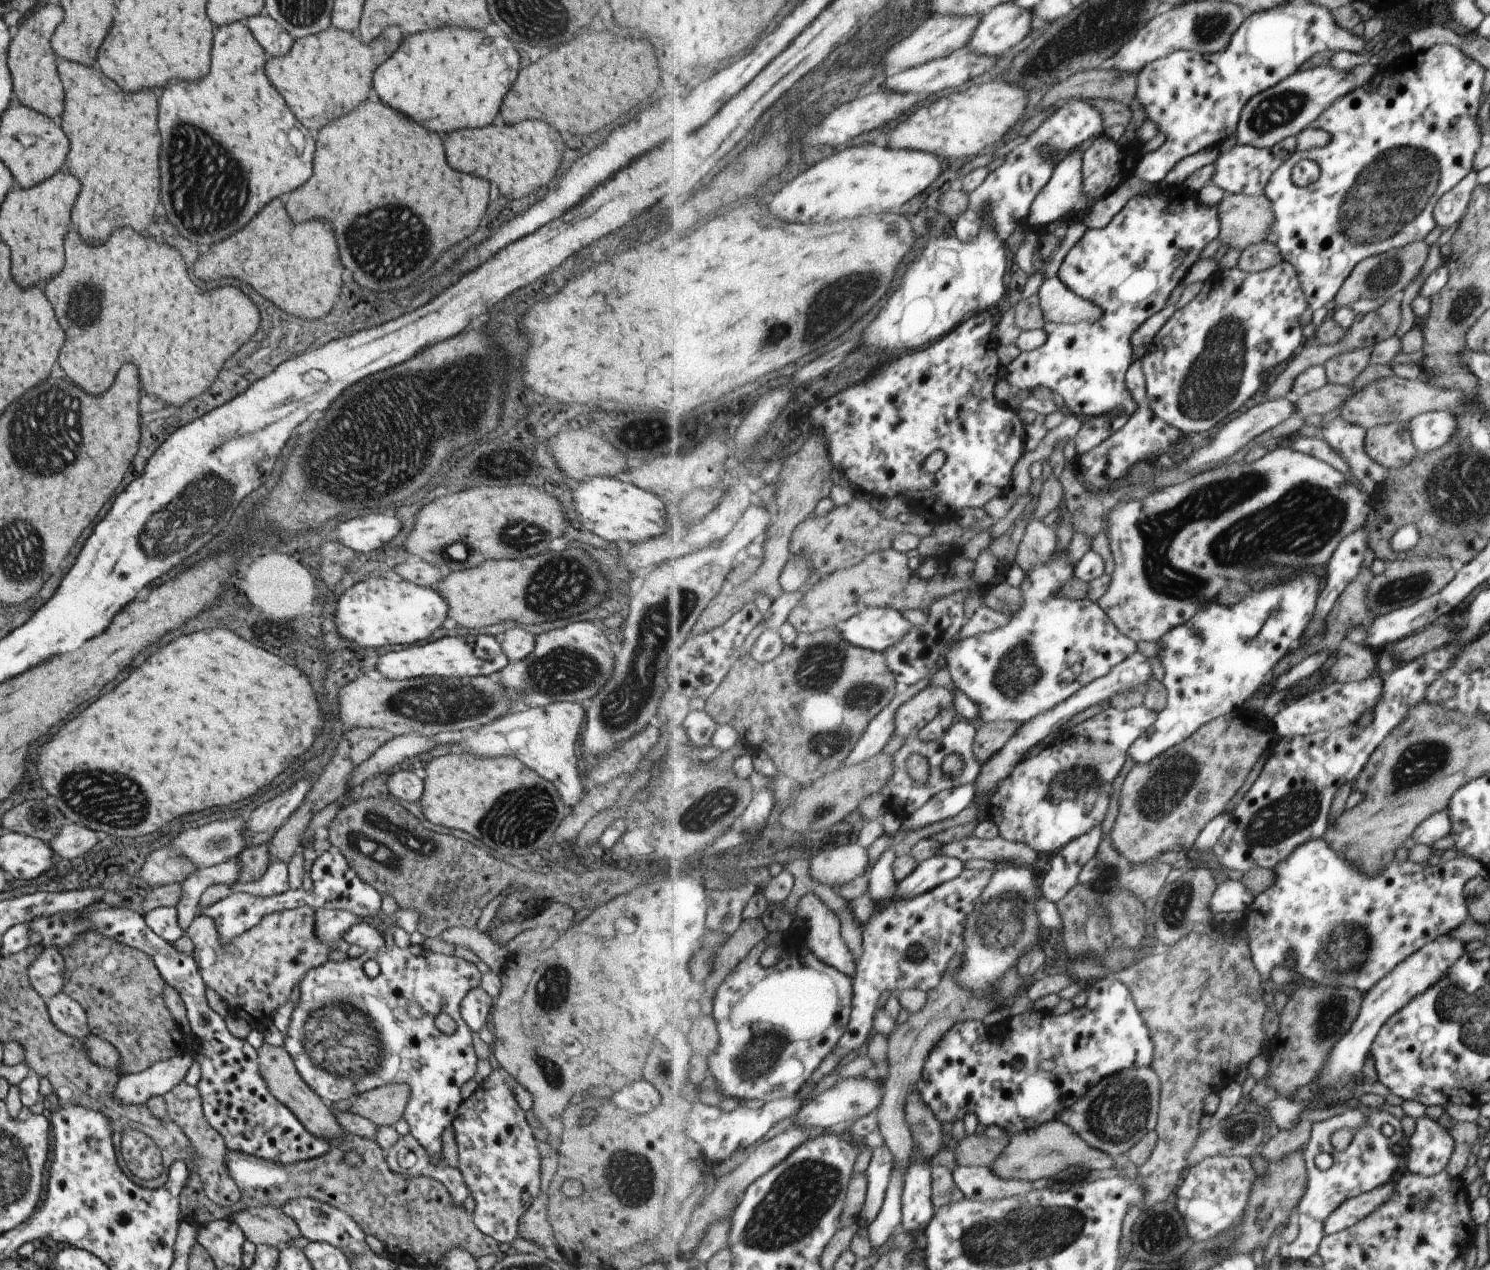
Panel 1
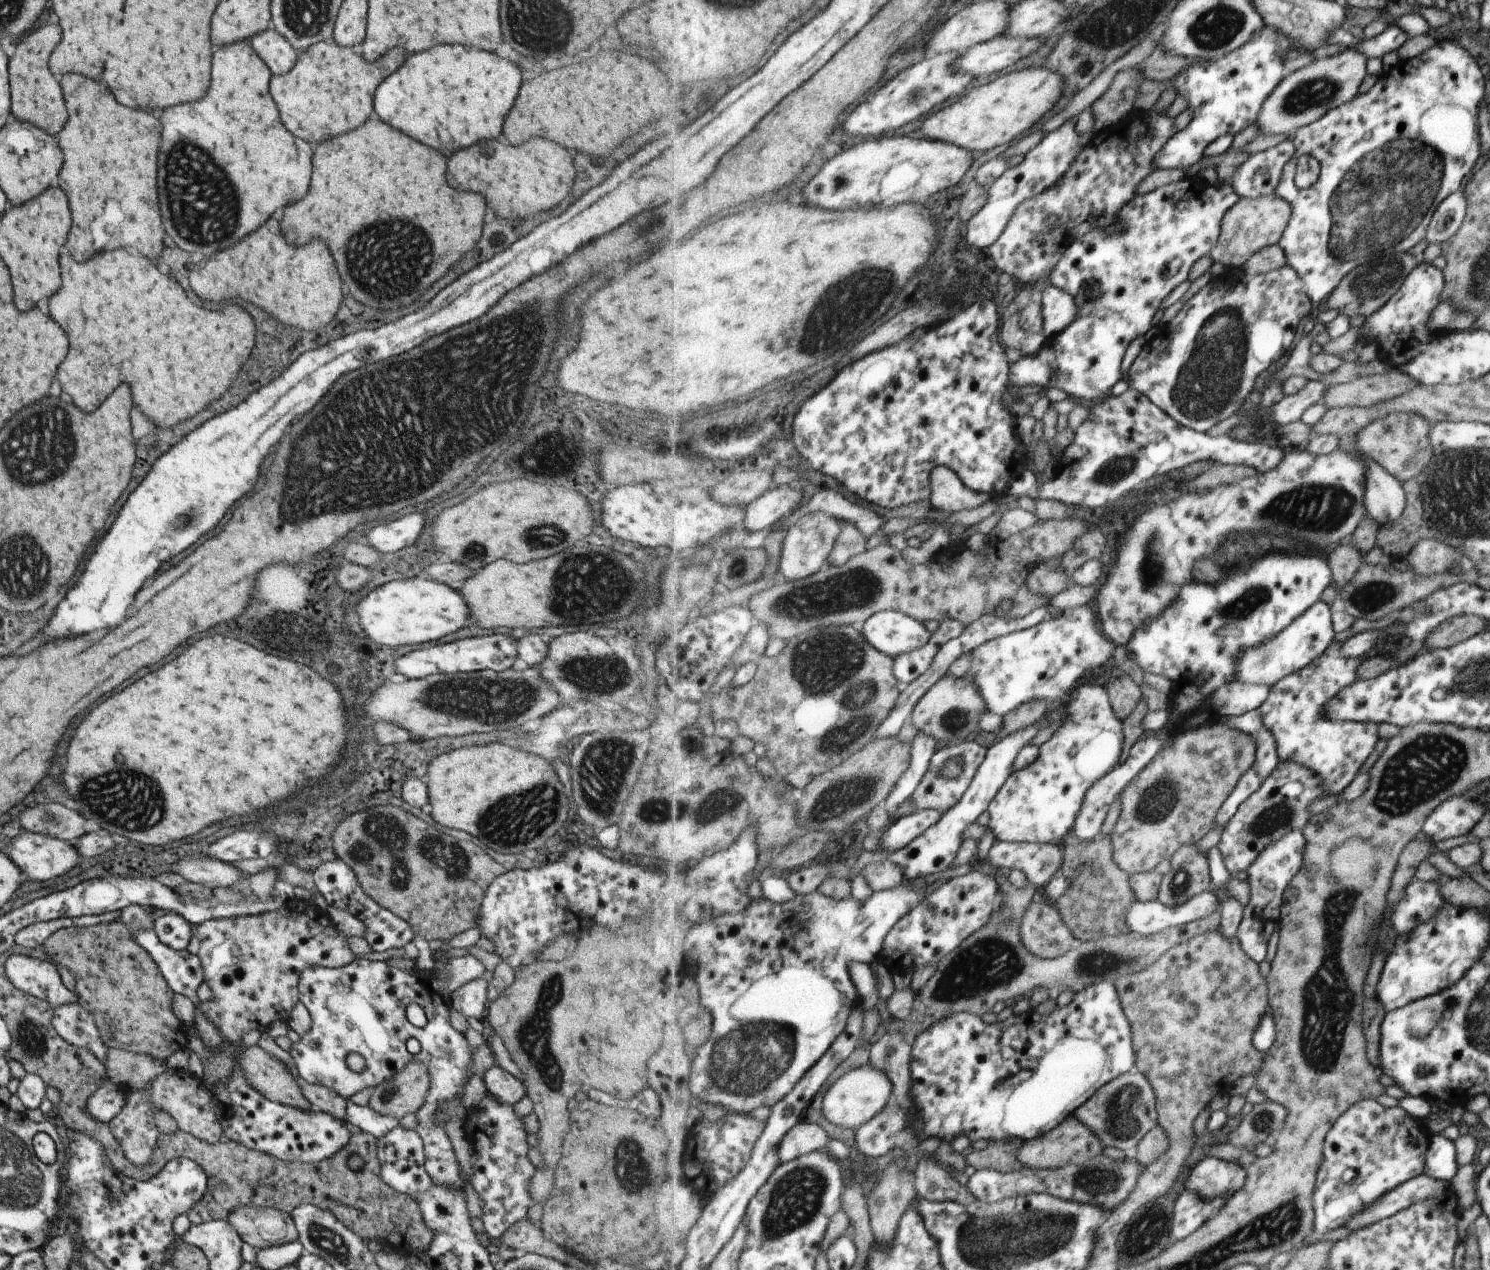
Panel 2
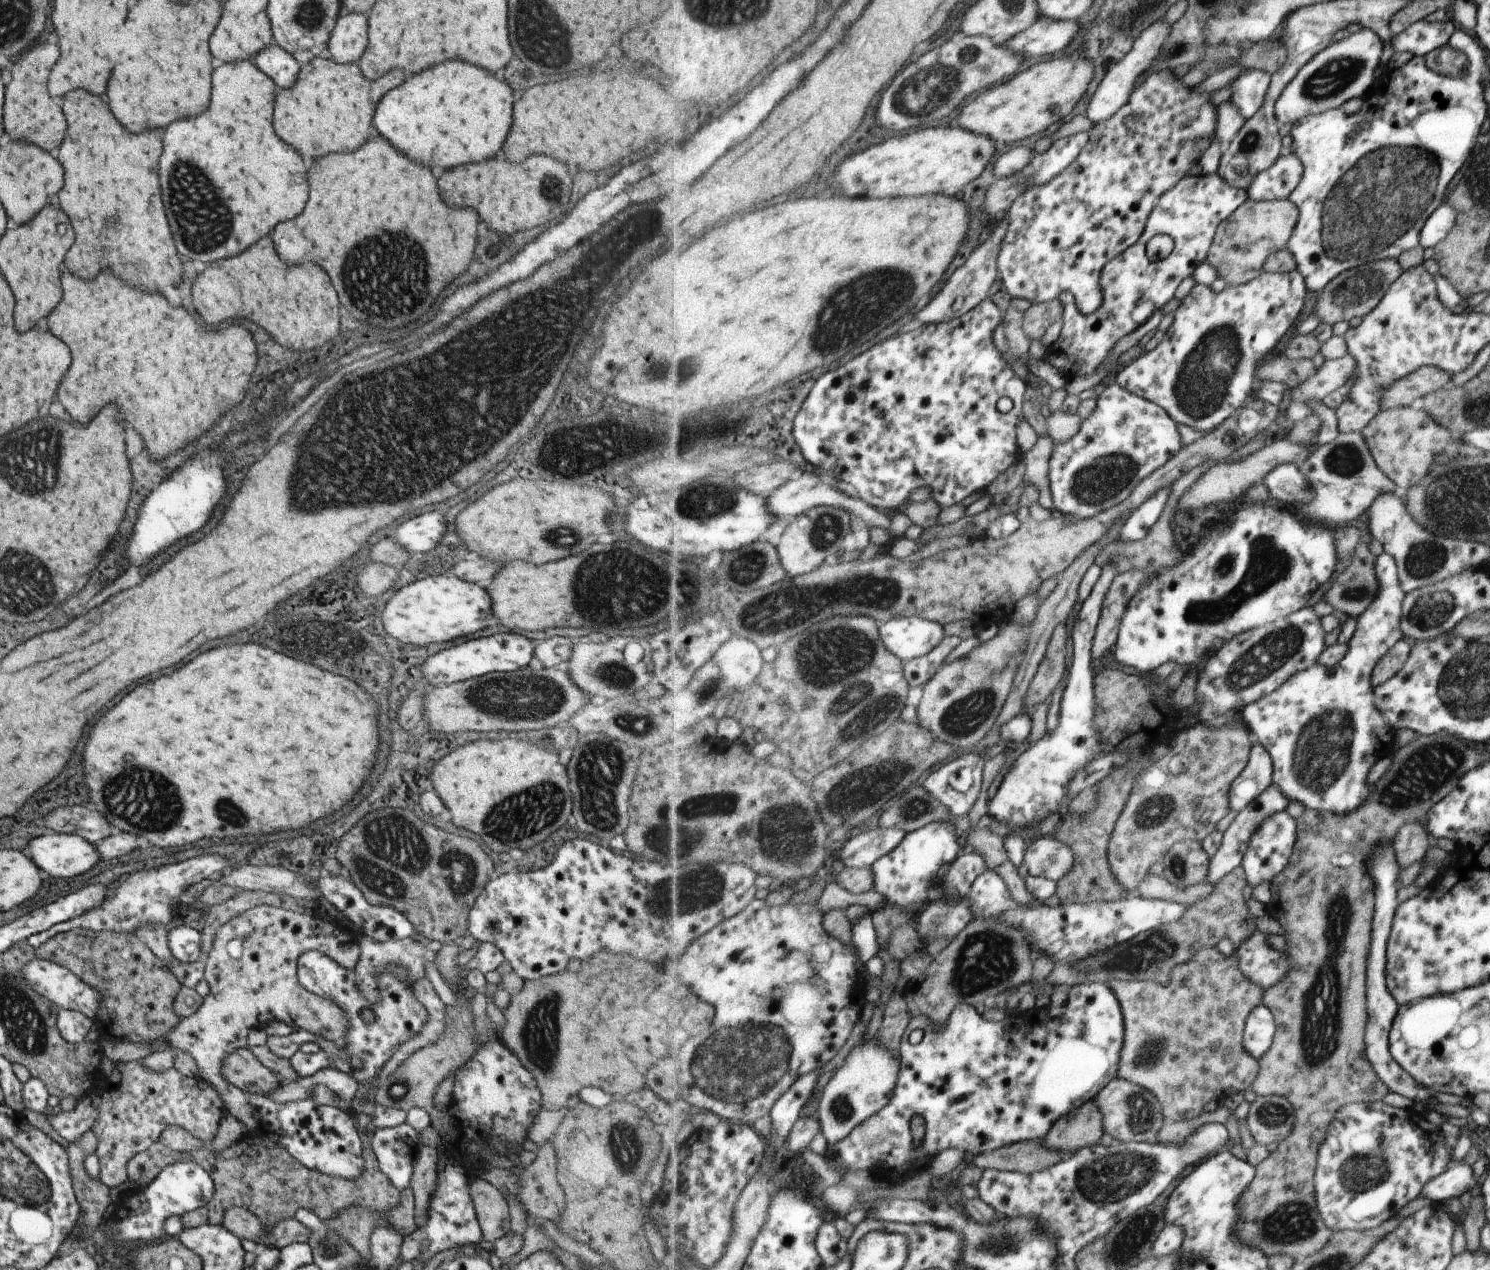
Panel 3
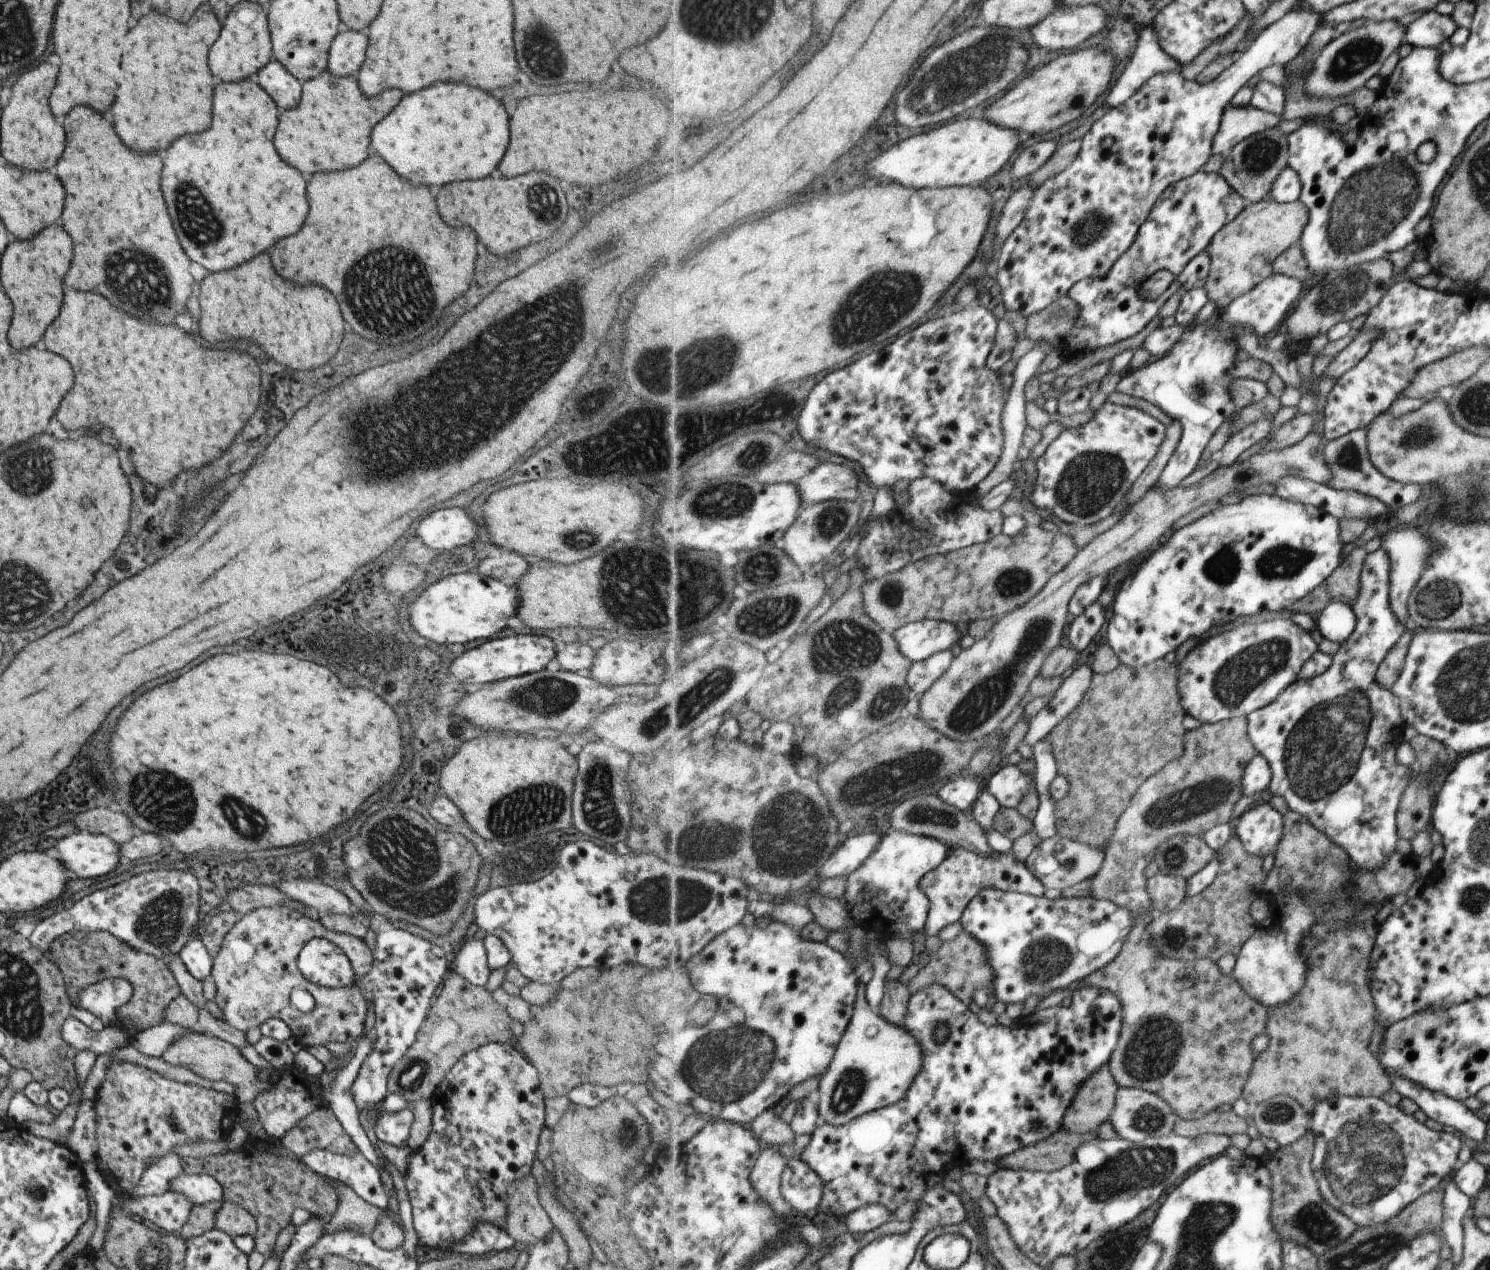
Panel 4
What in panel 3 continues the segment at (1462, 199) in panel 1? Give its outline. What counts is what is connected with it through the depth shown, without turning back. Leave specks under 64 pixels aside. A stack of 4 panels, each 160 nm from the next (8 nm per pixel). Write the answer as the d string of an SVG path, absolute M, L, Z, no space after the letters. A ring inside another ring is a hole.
M1445 202L1433 212L1421 226L1418 234L1418 245L1421 249L1435 247L1450 232L1455 224L1455 210Z

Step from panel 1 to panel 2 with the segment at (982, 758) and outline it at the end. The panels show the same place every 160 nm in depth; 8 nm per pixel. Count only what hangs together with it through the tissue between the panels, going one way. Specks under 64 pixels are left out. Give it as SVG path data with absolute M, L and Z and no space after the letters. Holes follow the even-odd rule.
M1033 699L1026 702L1023 706L1017 707L1012 713L1004 716L1002 731L995 735L983 736L982 739L988 746L991 746L994 742L1003 740L1003 738L1035 724L1048 709L1049 706L1045 699Z

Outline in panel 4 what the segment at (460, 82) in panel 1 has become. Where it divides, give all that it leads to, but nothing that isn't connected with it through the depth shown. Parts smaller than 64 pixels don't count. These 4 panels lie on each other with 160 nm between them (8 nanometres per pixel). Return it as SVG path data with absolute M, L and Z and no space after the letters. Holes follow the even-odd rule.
M433 84L425 90L419 90L417 94L409 94L407 98L403 96L401 102L393 108L391 114L387 114L377 126L373 126L373 134L371 134L371 150L373 154L377 154L383 162L389 164L389 168L401 178L401 180L407 180L409 186L443 186L447 182L453 182L453 180L481 180L485 176L491 174L491 170L497 166L497 162L501 160L505 148L507 148L507 116L505 116L505 110L503 106L491 98L489 94L477 90L477 88L469 88L469 86L463 86L463 84Z

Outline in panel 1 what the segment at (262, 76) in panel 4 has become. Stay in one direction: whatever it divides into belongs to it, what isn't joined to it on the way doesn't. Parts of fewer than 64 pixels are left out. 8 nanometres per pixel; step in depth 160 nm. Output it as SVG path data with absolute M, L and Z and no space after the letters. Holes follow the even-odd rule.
M261 13L245 19L244 25L254 36L257 44L265 50L269 56L283 56L289 52L292 36L285 32L271 17Z

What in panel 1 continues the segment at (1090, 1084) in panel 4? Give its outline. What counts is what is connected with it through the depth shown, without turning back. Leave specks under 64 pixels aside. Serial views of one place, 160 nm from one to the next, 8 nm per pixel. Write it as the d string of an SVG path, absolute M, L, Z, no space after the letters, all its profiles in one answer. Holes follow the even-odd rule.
M1053 1120L1039 1124L1035 1128L1009 1135L1009 1146L993 1164L992 1170L1003 1180L1037 1181L1051 1178L1063 1171L1086 1169L1097 1175L1112 1173L1115 1158L1105 1152L1089 1146L1071 1126Z

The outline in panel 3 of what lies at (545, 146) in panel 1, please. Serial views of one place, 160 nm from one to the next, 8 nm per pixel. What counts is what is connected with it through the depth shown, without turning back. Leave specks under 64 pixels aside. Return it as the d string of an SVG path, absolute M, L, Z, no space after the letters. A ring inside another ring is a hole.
M529 156L521 164L509 164L505 160L493 158L479 162L477 166L445 170L445 174L441 174L437 180L439 198L443 204L451 208L471 208L485 224L491 224L491 220L501 220L501 226L489 226L488 229L499 234L509 234L510 237L519 230L547 224L563 214L569 204L569 188L571 178L567 168L547 156Z

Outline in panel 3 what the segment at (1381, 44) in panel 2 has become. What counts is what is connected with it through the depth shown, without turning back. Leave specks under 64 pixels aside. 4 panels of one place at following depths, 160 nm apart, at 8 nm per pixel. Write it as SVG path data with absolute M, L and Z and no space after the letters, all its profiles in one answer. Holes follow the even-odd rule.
M1419 20L1389 40L1393 52L1409 52L1411 55L1425 56L1431 50L1445 46L1454 34L1451 22L1427 22Z

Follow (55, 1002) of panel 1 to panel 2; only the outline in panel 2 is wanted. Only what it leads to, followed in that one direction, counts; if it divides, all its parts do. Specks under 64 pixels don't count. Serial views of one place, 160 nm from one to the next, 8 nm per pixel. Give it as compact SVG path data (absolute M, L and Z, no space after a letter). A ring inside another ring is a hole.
M78 1004L59 1005L52 1009L51 1026L70 1045L89 1049L103 1065L108 1047L98 1035L93 1017Z

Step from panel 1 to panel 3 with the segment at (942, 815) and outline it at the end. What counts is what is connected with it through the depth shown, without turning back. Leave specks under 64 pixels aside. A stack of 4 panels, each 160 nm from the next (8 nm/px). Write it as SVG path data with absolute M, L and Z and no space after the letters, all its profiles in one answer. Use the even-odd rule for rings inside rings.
M878 827L869 832L860 833L841 847L841 862L847 867L863 868L872 866L883 856L891 854L909 832L901 828Z

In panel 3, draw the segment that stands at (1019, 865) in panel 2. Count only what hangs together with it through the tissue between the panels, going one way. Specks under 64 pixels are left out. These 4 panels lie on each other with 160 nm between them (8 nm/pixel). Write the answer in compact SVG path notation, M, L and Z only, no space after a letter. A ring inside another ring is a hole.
M1040 835L1028 846L1024 859L1030 875L1044 877L1054 882L1059 882L1069 874L1073 862L1075 862L1073 850L1068 844Z

